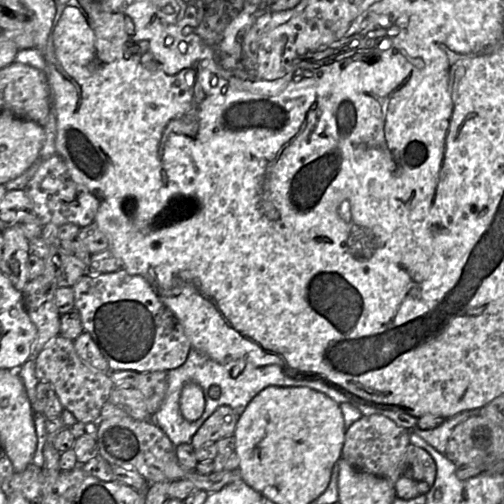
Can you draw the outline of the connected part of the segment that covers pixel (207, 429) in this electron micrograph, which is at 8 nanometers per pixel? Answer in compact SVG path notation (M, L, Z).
M229 406L218 408L198 429L190 444L197 450L207 443L233 436L240 415Z

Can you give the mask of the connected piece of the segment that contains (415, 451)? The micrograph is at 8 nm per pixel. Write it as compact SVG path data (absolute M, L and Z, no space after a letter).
M409 444L388 480L394 484L399 478L422 481L431 488L436 478L436 464L424 449Z

